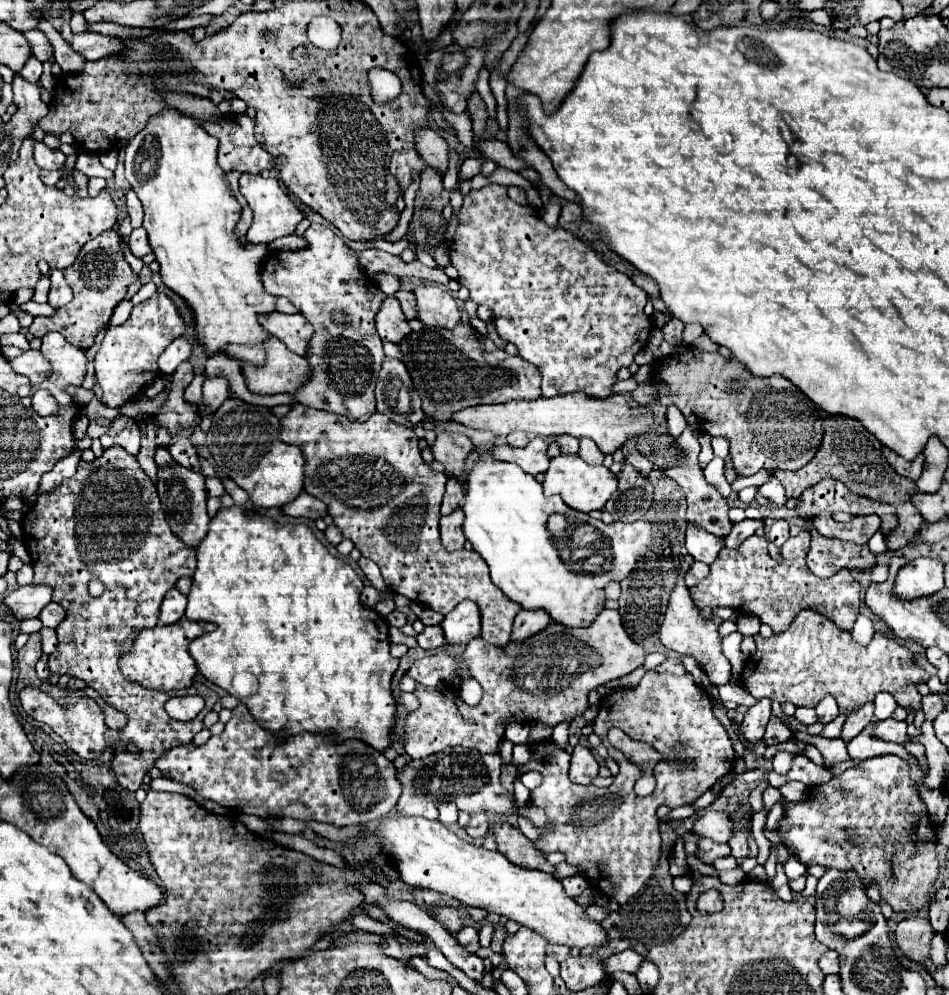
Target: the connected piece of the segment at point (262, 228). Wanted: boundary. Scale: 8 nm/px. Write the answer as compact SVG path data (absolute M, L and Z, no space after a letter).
M244 173L240 177L240 193L246 197L250 209L254 211L254 221L252 227L246 233L246 239L250 243L270 243L278 237L292 235L296 225L306 217L304 211L300 211L294 201L288 197L284 187L280 185L278 179L274 177L262 177L262 175L248 175Z

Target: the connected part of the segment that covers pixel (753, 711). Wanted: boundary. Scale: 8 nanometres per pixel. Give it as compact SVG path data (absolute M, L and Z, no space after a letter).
M760 699L754 707L750 707L750 711L746 713L744 723L740 727L744 739L750 743L758 743L766 731L766 723L768 723L770 715L772 715L770 699Z

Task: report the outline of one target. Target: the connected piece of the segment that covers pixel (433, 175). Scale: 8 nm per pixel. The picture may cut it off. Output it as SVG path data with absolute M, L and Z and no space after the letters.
M426 167L422 171L422 181L420 181L420 195L428 197L436 197L442 193L442 173L436 171L434 167Z

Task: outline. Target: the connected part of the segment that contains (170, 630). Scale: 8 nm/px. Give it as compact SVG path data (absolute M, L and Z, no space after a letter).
M180 619L174 625L162 625L162 627L156 625L152 629L144 629L134 641L132 651L122 657L122 663L120 663L122 675L132 683L138 683L146 689L156 689L156 691L190 687L198 669L194 659L188 653L188 645L204 631L206 629L202 623L194 623L188 619Z

